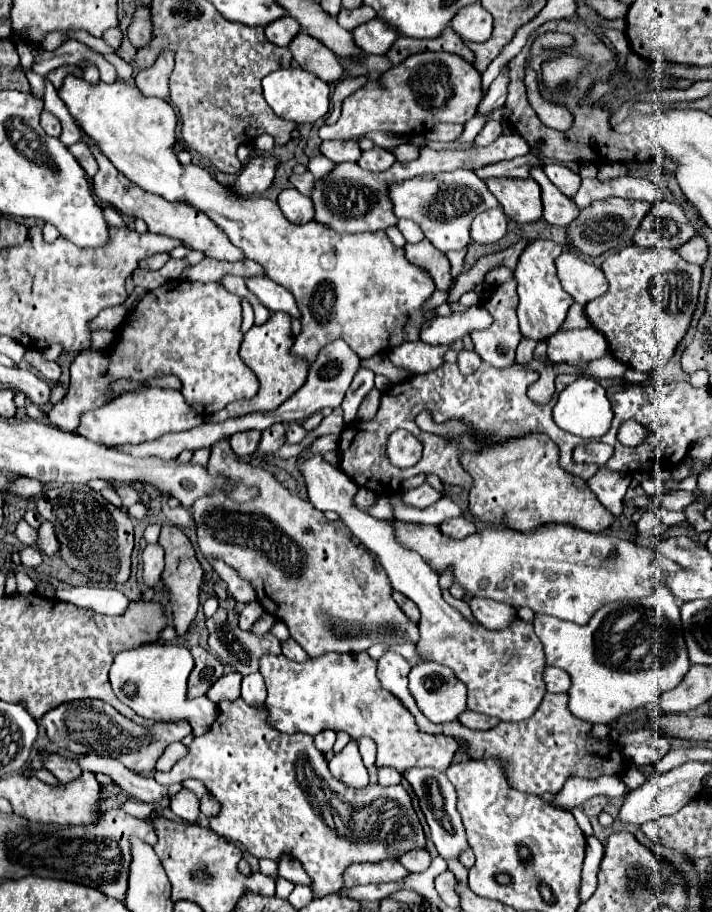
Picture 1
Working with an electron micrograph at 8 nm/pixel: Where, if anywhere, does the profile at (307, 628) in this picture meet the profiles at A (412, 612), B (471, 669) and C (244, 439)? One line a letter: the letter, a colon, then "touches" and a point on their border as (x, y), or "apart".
A: touches (400, 608)
B: touches (369, 551)
C: touches (234, 451)

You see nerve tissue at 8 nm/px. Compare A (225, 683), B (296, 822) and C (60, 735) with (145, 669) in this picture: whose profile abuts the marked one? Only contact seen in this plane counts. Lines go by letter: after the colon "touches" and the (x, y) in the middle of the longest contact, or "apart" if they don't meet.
A: touches (211, 700)
B: touches (212, 723)
C: touches (177, 719)

